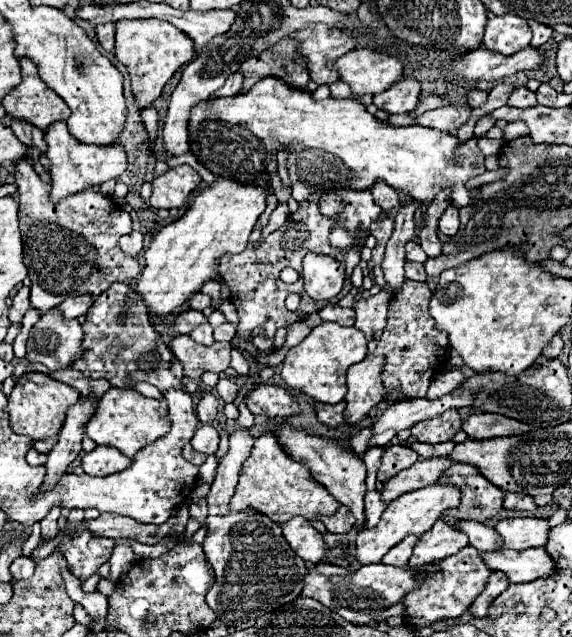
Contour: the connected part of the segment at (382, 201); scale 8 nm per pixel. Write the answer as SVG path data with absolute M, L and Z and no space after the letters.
M381 180L373 186L371 194L373 194L373 198L375 198L375 204L381 206L381 208L383 208L385 212L389 212L389 214L395 214L395 212L401 208L401 200L399 200L397 190L393 190L391 186L387 186L387 184L381 182Z

